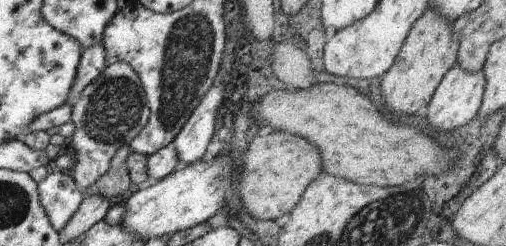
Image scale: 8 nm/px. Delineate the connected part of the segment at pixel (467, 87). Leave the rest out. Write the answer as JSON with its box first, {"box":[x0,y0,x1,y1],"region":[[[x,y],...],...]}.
{"box":[422,63,486,131],"region":[[[455,63],[446,72],[444,79],[437,87],[437,91],[434,92],[429,104],[422,112],[428,125],[435,131],[450,131],[451,129],[458,129],[465,123],[475,122],[478,108],[481,107],[486,81],[484,70],[469,71],[462,69],[460,65]]]}

